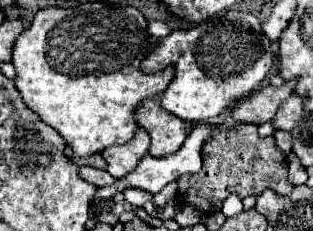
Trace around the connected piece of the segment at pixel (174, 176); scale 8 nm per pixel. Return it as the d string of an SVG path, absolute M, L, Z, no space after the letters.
M206 123L206 125L196 125L196 127L188 133L184 145L182 145L176 153L170 153L170 155L166 155L166 157L144 155L144 159L138 163L138 167L136 167L130 175L122 177L118 183L114 183L114 185L110 185L110 187L100 187L94 199L110 199L110 197L114 197L116 193L124 191L126 187L138 187L138 189L144 189L144 191L148 191L148 193L154 195L154 193L162 191L168 183L178 181L182 175L186 175L186 173L196 173L198 169L202 169L202 143L206 143L206 139L210 139L210 131L214 131L214 125L208 125L208 123Z

